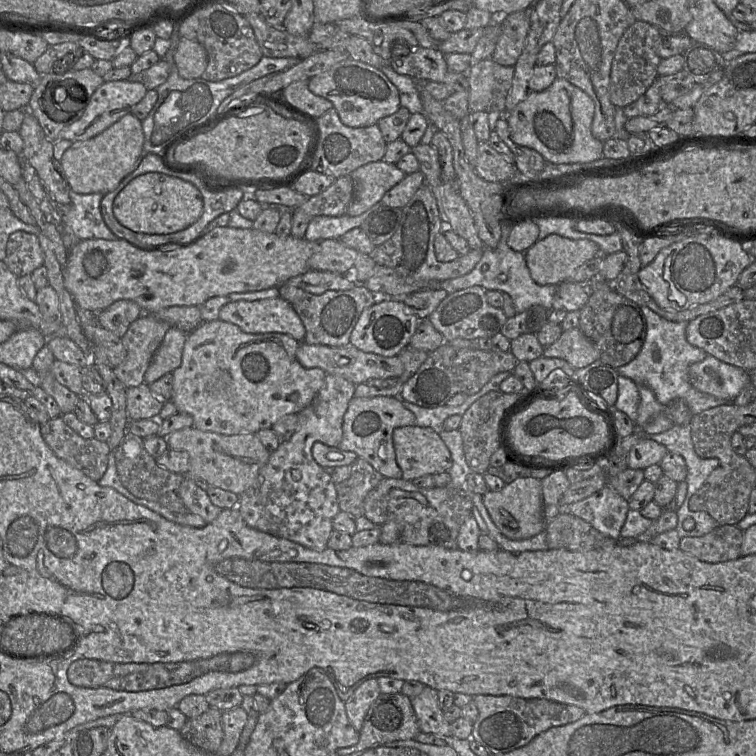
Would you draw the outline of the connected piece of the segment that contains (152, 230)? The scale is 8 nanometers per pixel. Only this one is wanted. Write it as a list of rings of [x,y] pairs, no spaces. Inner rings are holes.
[[[150,172],[130,181],[113,203],[117,221],[145,234],[170,234],[186,229],[202,215],[203,197],[192,183],[163,173]]]

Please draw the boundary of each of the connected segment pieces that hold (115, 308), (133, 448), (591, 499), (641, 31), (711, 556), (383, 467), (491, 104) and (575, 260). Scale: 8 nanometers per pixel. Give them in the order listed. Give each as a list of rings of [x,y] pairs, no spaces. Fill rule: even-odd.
[[[118,300],[97,313],[97,323],[122,338],[132,322],[143,315],[140,306],[132,300]]]
[[[127,431],[123,440],[114,450],[117,474],[122,485],[135,497],[157,502],[175,513],[190,512],[179,496],[184,476],[171,472],[157,464],[145,449],[143,438]]]
[[[605,486],[599,492],[571,504],[563,511],[581,518],[603,535],[619,540],[629,510],[629,501]]]
[[[636,20],[622,34],[610,72],[609,94],[615,106],[624,108],[637,100],[658,77],[657,67],[661,58],[657,54],[657,46],[660,37],[659,28],[642,20]]]
[[[719,525],[709,533],[700,537],[686,536],[680,539],[679,549],[709,563],[734,560],[741,556],[744,534],[736,525]]]
[[[354,397],[344,416],[343,437],[338,448],[355,452],[385,478],[401,479],[403,472],[397,464],[393,432],[399,427],[414,425],[416,425],[414,414],[404,407],[399,397]]]
[[[485,59],[474,62],[467,71],[470,112],[505,112],[505,103],[514,75],[514,66]]]
[[[550,234],[538,240],[525,252],[531,277],[539,285],[558,285],[570,280],[581,265],[598,255],[601,254],[595,242],[588,239],[572,240],[557,234]]]

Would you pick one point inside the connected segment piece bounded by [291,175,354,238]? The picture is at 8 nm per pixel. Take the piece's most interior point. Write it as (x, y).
(334, 201)

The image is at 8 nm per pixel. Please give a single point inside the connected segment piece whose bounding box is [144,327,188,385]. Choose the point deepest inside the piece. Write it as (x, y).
(168, 357)

